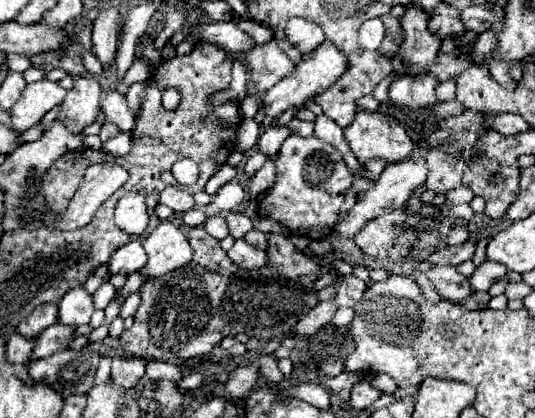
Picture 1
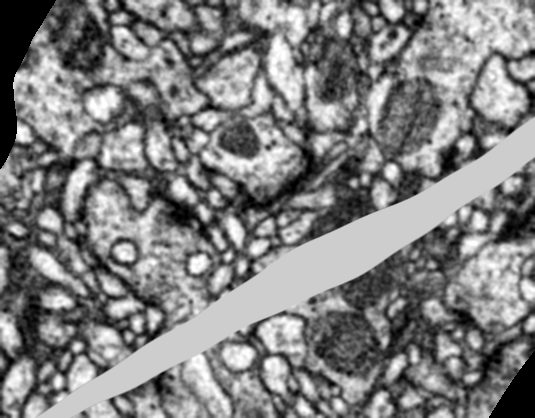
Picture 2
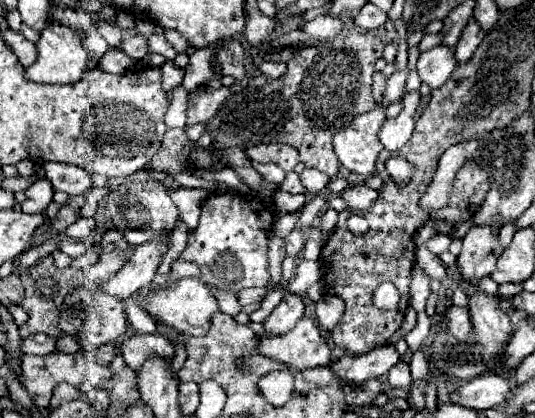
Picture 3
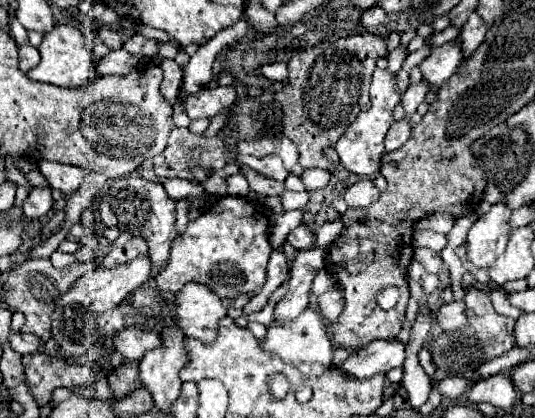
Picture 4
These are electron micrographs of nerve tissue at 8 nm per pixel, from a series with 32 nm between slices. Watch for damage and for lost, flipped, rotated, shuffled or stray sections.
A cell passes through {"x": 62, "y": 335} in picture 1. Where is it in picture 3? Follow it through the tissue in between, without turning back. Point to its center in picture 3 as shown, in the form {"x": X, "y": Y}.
{"x": 454, "y": 24}

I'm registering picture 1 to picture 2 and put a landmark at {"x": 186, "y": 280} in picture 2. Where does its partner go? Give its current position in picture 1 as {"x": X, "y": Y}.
{"x": 165, "y": 166}

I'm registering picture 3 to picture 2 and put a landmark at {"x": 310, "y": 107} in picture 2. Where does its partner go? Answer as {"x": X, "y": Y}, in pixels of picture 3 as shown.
{"x": 160, "y": 224}

